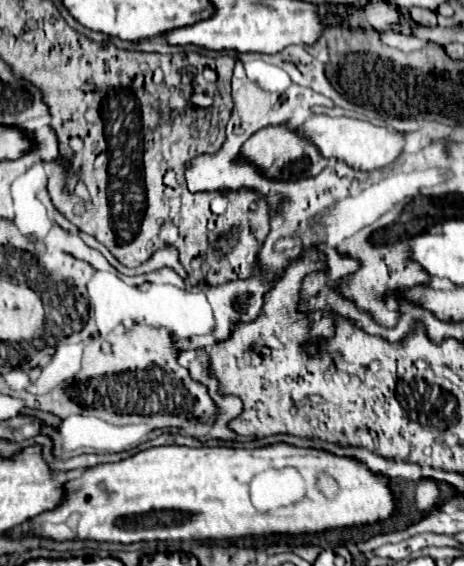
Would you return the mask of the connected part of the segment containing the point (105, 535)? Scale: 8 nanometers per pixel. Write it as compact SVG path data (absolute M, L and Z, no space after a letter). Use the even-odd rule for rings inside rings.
M162 445L138 451L132 457L126 457L116 463L98 463L94 467L84 469L82 475L68 479L64 485L64 503L60 507L54 507L52 511L44 511L30 519L32 529L28 535L36 537L48 537L54 541L72 541L72 539L84 539L84 541L110 541L110 543L136 543L136 541L188 541L188 539L209 540L233 540L246 535L270 535L270 533L310 533L310 531L326 531L336 527L352 527L352 525L364 525L374 521L384 521L394 511L394 497L392 489L386 477L374 475L370 469L362 467L358 461L348 457L336 457L326 451L318 449L302 449L292 445L270 445L270 447L256 447L256 449L232 449L232 447L180 447L180 445Z

